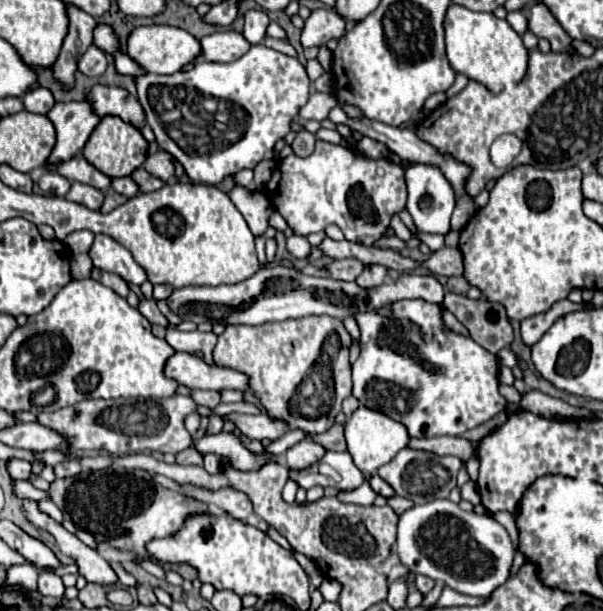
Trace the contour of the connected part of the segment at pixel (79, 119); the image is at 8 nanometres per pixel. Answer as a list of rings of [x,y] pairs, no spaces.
[[[88,102],[54,104],[46,116],[54,124],[58,136],[58,142],[46,164],[66,162],[68,158],[74,158],[78,152],[82,152],[92,130],[100,122]]]

